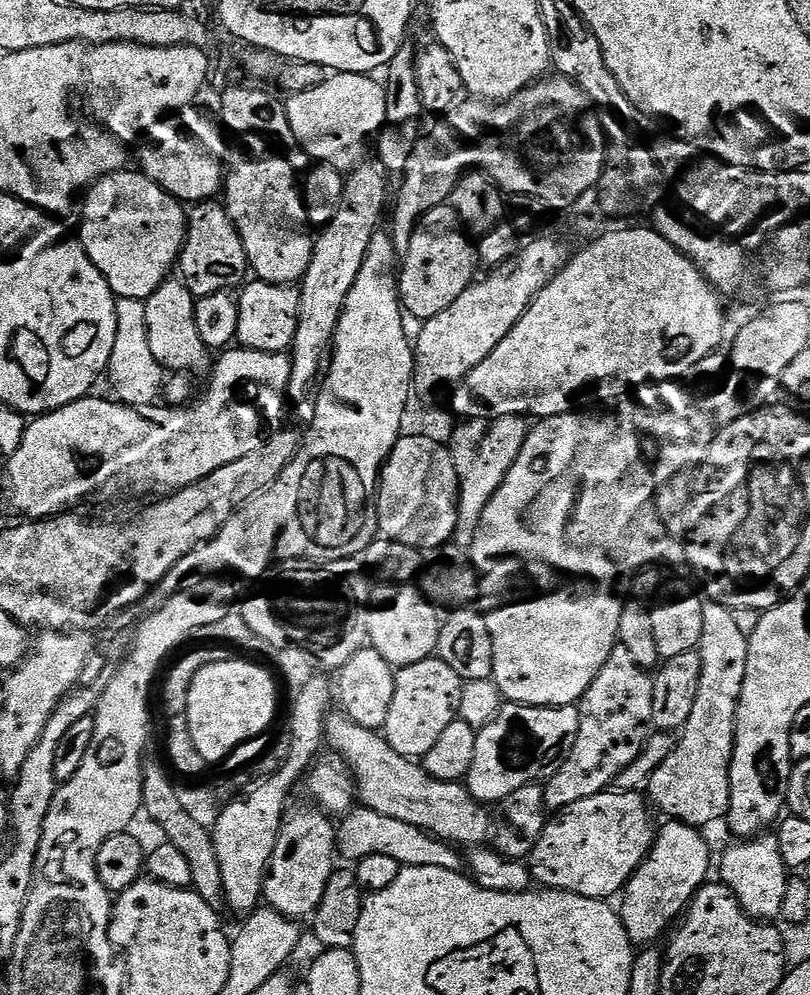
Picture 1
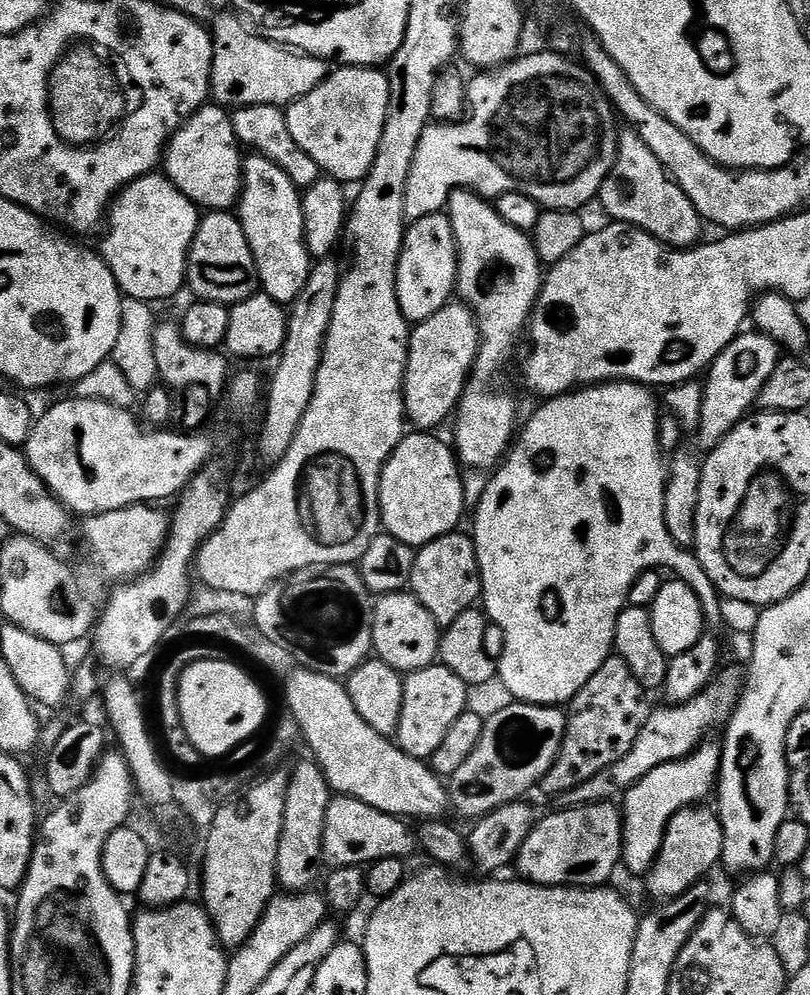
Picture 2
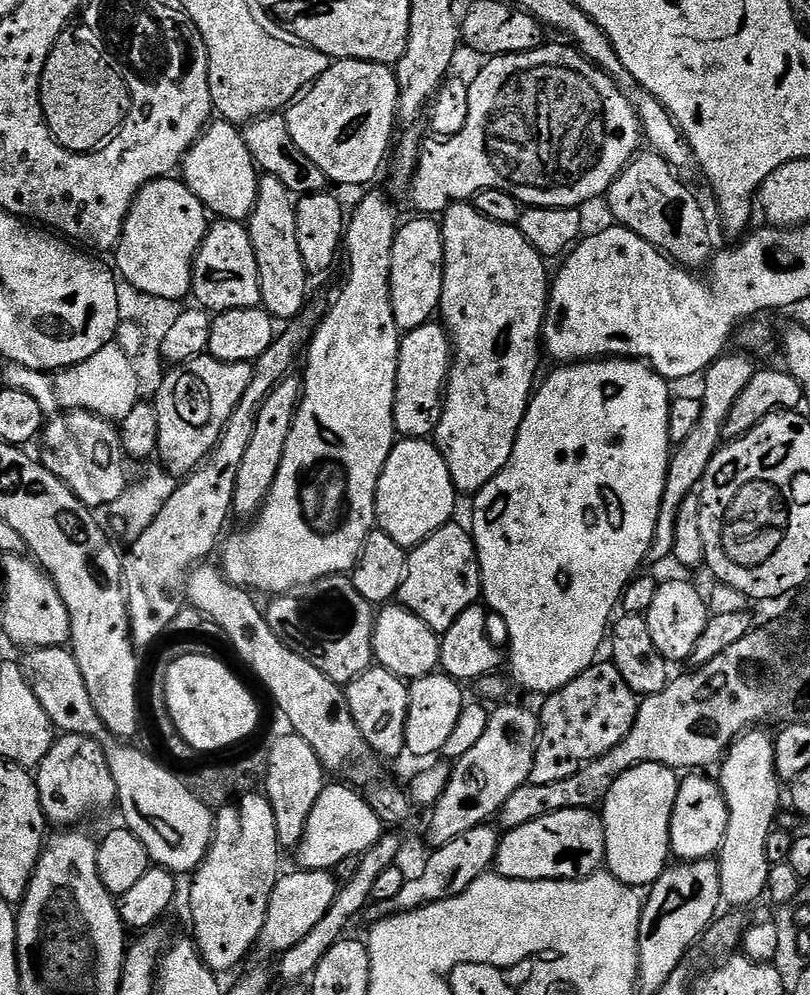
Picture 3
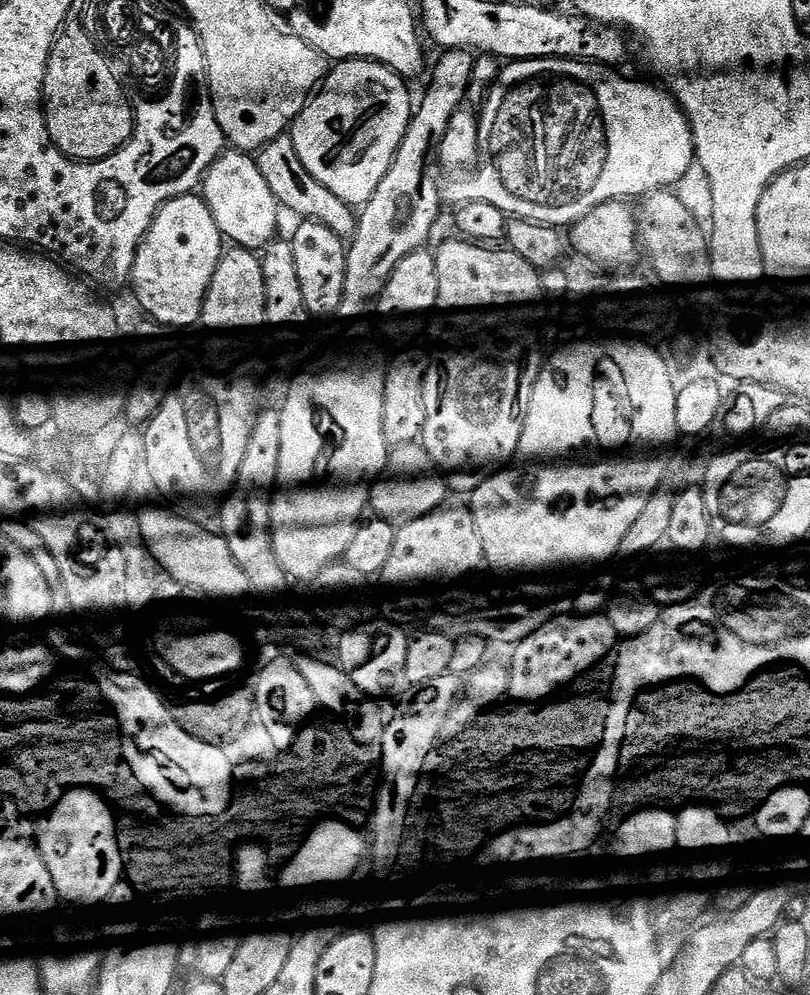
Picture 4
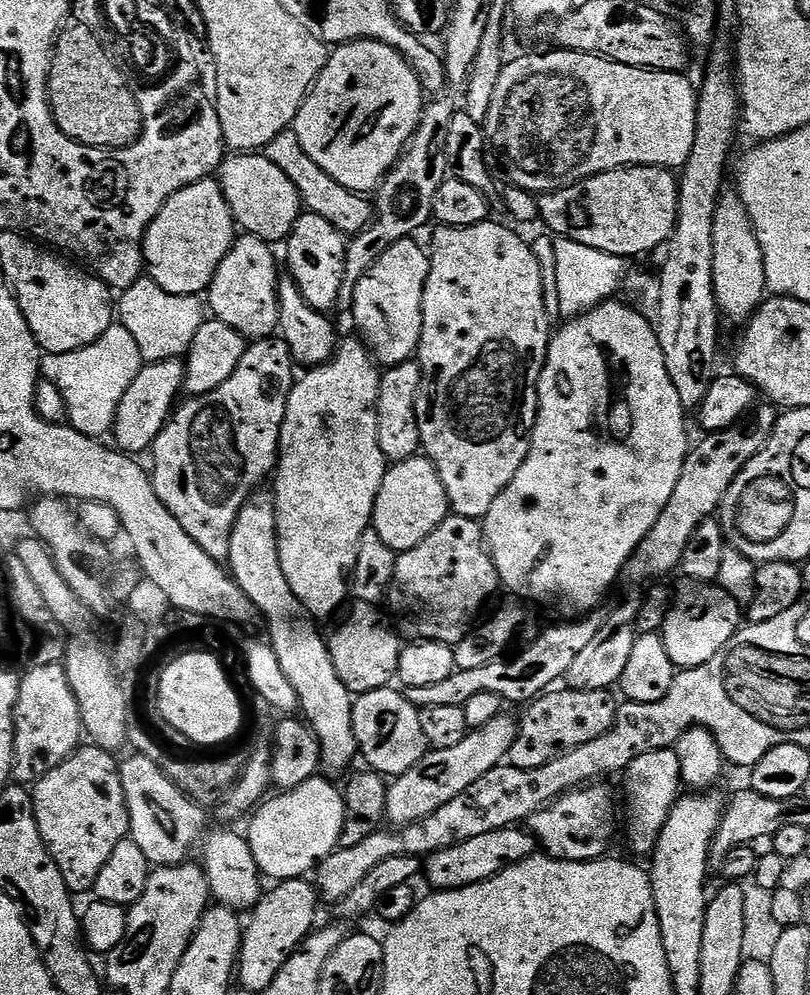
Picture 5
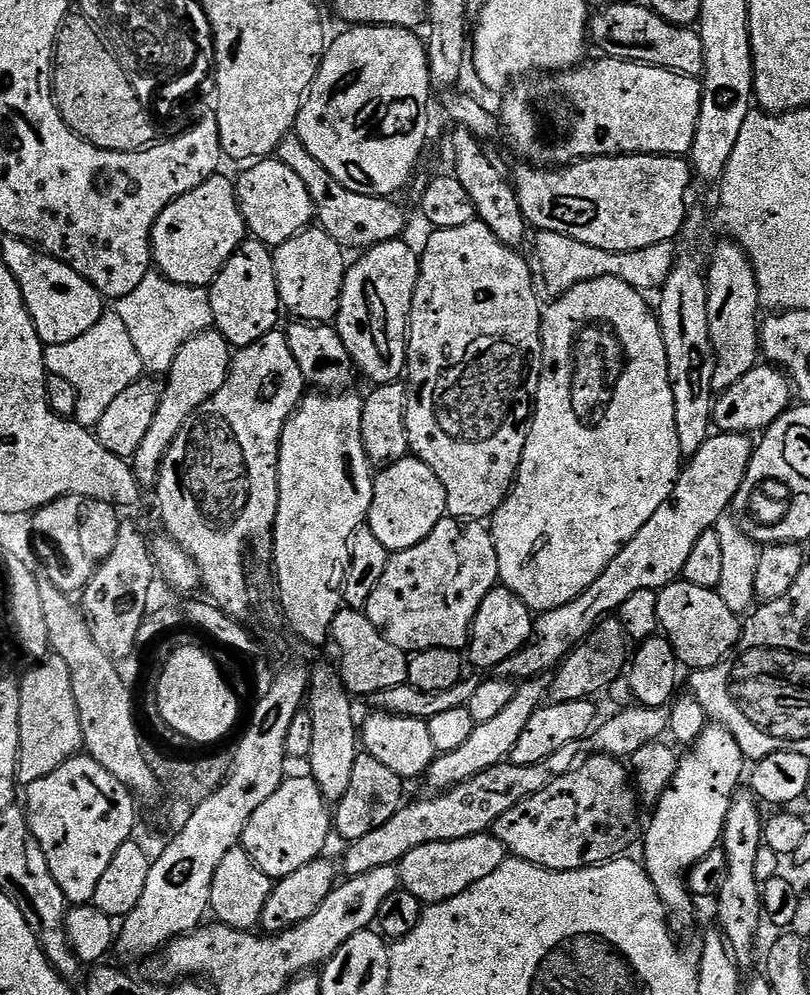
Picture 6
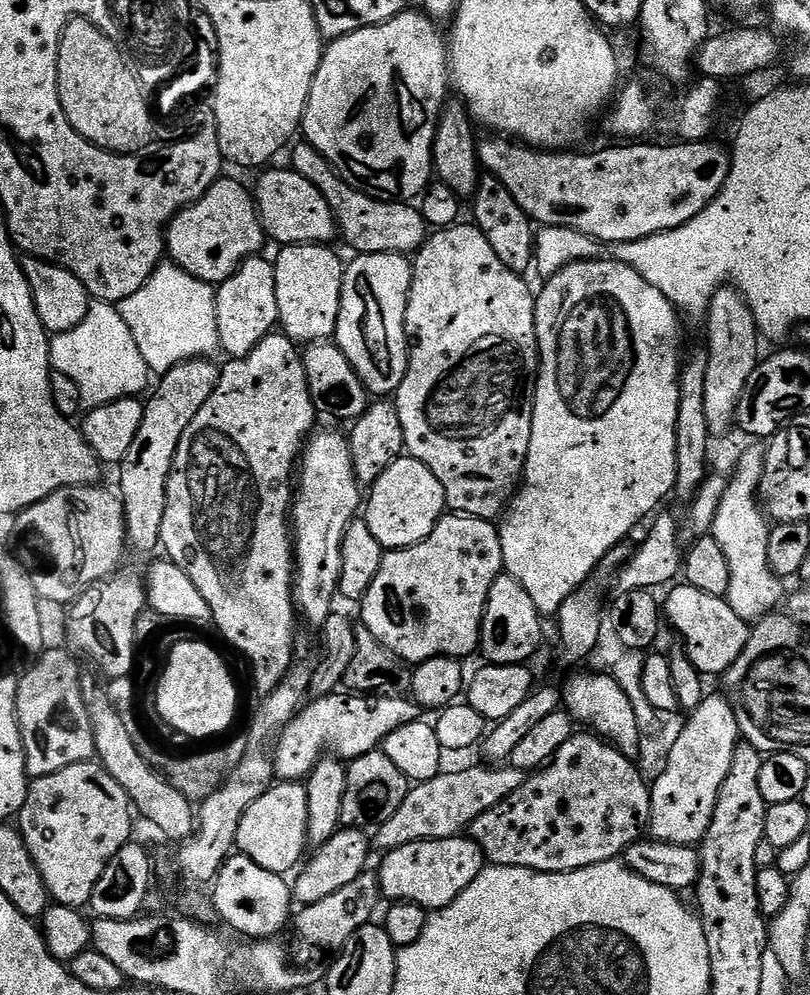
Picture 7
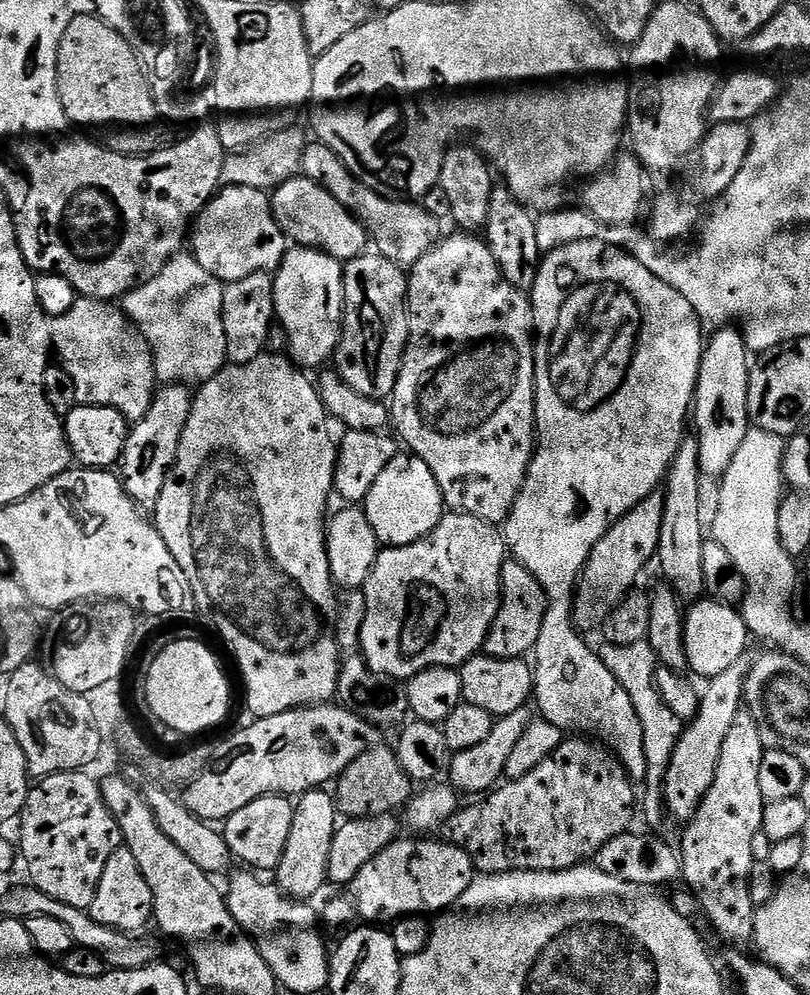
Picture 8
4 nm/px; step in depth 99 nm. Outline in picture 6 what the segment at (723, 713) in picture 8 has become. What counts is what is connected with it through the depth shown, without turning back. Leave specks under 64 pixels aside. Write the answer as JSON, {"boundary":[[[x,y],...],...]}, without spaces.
{"boundary":[[[719,722],[709,723],[708,727],[704,729],[703,734],[696,739],[696,743],[691,745],[691,747],[689,747],[685,752],[688,753],[683,753],[683,755],[679,757],[677,772],[674,774],[673,780],[669,783],[668,788],[664,793],[662,793],[659,800],[655,802],[654,807],[651,809],[653,810],[652,821],[650,821],[649,824],[647,821],[646,831],[642,836],[642,845],[644,844],[644,856],[642,855],[642,863],[644,865],[644,869],[648,872],[650,882],[654,882],[654,890],[658,890],[658,896],[664,904],[665,912],[668,913],[669,917],[671,917],[675,923],[677,920],[680,924],[688,924],[692,920],[692,903],[694,903],[694,897],[688,890],[688,870],[696,865],[699,860],[704,860],[706,858],[706,854],[717,851],[718,845],[724,838],[726,814],[730,814],[730,802],[732,801],[733,796],[736,795],[738,789],[741,787],[740,779],[742,779],[743,776],[745,779],[746,776],[746,768],[744,772],[746,761],[744,755],[742,754],[742,750],[738,746],[738,742],[734,738],[732,731],[729,730],[729,728],[725,728],[724,725]]]}

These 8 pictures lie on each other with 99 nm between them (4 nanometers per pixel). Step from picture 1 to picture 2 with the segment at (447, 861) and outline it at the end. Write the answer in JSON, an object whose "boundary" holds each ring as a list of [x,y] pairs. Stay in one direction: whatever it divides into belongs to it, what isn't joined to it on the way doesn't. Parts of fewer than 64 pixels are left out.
{"boundary":[[[333,795],[324,823],[323,863],[332,868],[345,868],[367,866],[373,860],[408,858],[412,851],[417,851],[418,841],[413,829],[404,824],[407,823],[401,817],[386,814],[358,798]]]}

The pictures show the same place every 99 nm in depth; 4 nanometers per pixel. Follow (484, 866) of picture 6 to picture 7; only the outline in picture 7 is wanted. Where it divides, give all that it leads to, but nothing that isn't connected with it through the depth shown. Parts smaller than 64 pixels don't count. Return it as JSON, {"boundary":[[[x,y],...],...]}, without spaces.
{"boundary":[[[463,835],[445,840],[419,840],[406,846],[398,846],[387,853],[380,864],[378,879],[383,899],[388,902],[405,900],[429,910],[445,908],[462,890],[478,878],[484,867],[484,851],[472,839]]]}

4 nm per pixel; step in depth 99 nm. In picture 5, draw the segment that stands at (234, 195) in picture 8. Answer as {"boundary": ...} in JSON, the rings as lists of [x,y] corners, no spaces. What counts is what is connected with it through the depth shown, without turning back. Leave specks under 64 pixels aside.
{"boundary":[[[219,179],[200,180],[175,192],[162,206],[160,213],[153,218],[148,231],[144,233],[144,263],[147,275],[154,282],[158,282],[158,286],[162,286],[166,294],[200,296],[207,293],[222,258],[226,258],[226,254],[237,239],[238,225],[236,219],[232,217],[224,191],[220,188]]]}

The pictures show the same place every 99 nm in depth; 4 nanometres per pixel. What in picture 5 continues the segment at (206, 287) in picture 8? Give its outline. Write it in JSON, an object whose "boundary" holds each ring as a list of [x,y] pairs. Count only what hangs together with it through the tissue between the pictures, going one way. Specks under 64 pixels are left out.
{"boundary":[[[150,278],[134,281],[118,296],[119,323],[124,324],[130,334],[134,334],[141,358],[150,364],[183,357],[205,319],[206,304],[200,296],[166,294],[166,290],[162,290],[162,286]]]}

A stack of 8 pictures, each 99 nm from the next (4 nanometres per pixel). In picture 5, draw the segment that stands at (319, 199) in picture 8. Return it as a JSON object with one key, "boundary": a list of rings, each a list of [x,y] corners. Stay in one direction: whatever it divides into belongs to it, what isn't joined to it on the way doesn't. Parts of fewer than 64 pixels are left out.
{"boundary":[[[232,154],[225,159],[218,169],[218,179],[220,188],[224,191],[226,202],[232,211],[232,217],[236,219],[237,225],[247,235],[257,236],[269,242],[287,241],[292,235],[292,230],[296,226],[296,219],[302,215],[302,201],[294,182],[274,166],[274,162],[268,160],[264,154]]]}

